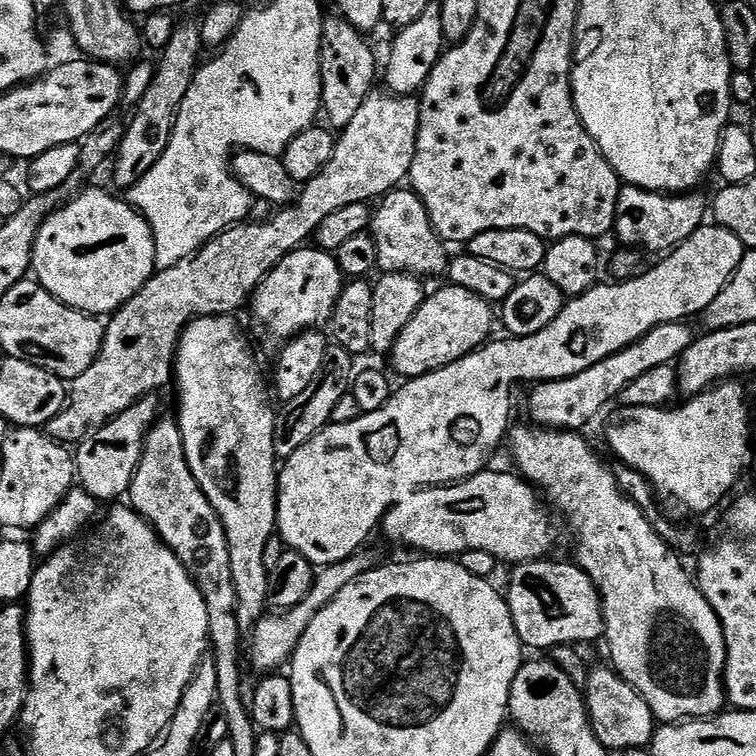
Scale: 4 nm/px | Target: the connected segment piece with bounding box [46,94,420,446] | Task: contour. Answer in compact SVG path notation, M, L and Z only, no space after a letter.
M373 94L366 102L362 102L362 110L354 114L354 118L342 129L336 141L336 149L326 162L326 166L314 178L299 189L298 195L291 206L281 207L273 211L267 220L259 222L241 222L225 232L215 236L212 241L199 248L190 258L178 262L173 268L161 268L152 276L130 302L126 302L107 321L104 330L104 341L96 361L77 380L71 381L68 389L68 402L64 408L46 425L46 431L53 440L59 440L65 446L79 445L91 432L97 432L104 424L108 424L118 414L122 414L130 406L134 406L145 398L151 397L152 392L173 383L176 349L180 347L180 336L184 327L191 320L203 316L227 316L239 313L239 308L249 303L256 287L264 281L266 274L286 254L295 248L305 247L315 237L316 228L334 210L342 210L342 206L351 204L368 204L389 192L399 189L400 184L409 179L416 139L420 129L420 102L415 95L397 96Z

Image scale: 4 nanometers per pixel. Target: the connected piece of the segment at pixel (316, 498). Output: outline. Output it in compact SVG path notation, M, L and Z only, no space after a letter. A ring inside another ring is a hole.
M702 226L694 234L690 234L690 238L686 238L686 242L682 242L671 253L665 255L656 266L646 271L644 274L629 277L625 280L617 281L618 284L597 284L589 291L583 292L582 295L571 297L566 303L558 318L546 327L540 330L538 334L530 334L529 336L513 336L511 338L503 338L504 340L493 339L491 342L485 343L484 347L476 349L468 356L464 356L461 360L450 362L450 366L442 366L438 370L428 372L425 376L413 376L407 382L393 391L392 396L386 402L386 406L382 410L374 410L360 415L354 422L342 422L341 424L329 423L327 428L322 429L314 438L310 438L310 442L306 442L306 446L302 446L302 450L294 450L294 454L287 457L283 461L281 470L277 477L277 493L276 493L276 526L277 535L283 539L285 545L293 552L298 552L307 558L314 566L327 566L329 564L337 564L343 560L349 560L351 556L357 555L361 551L360 548L368 540L368 535L372 531L381 527L384 513L389 508L393 508L395 504L402 498L406 498L410 494L420 491L422 488L430 488L433 486L443 486L451 484L457 480L469 480L471 476L477 476L478 473L485 471L488 459L496 452L499 444L505 443L506 437L510 432L510 423L508 419L512 416L512 384L516 384L519 380L532 380L531 382L543 382L545 380L565 380L573 377L574 374L580 374L582 371L589 369L590 366L597 365L604 358L608 358L610 354L617 353L618 350L625 349L626 346L632 345L645 336L650 330L659 325L681 323L691 319L694 316L701 315L703 310L718 296L719 292L725 287L729 279L737 270L738 261L740 261L746 251L743 242L730 230L719 226Z

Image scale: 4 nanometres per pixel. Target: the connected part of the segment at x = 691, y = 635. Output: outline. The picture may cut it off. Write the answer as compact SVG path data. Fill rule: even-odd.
M527 426L528 428L511 429L510 435L507 437L507 447L512 447L512 456L516 459L515 471L519 473L523 479L527 480L533 488L539 490L546 497L547 503L553 509L557 508L562 515L568 519L568 528L572 531L572 536L576 539L576 556L575 563L579 564L580 569L588 575L596 583L596 589L600 592L600 601L604 603L604 634L603 639L608 640L608 652L612 655L610 660L611 667L615 668L620 676L626 682L630 682L630 686L634 686L634 690L638 690L638 694L650 706L653 716L656 717L660 724L678 724L685 720L703 720L711 718L726 708L726 693L724 691L724 667L726 666L726 642L724 641L724 631L720 625L720 619L715 610L710 606L710 602L706 602L704 595L700 593L700 589L696 587L693 577L684 569L684 564L671 552L669 541L660 535L657 525L651 524L647 520L645 509L639 508L631 498L618 486L615 471L610 467L607 468L602 461L596 457L596 452L583 440L579 431L565 432L558 428L542 428L539 426Z

